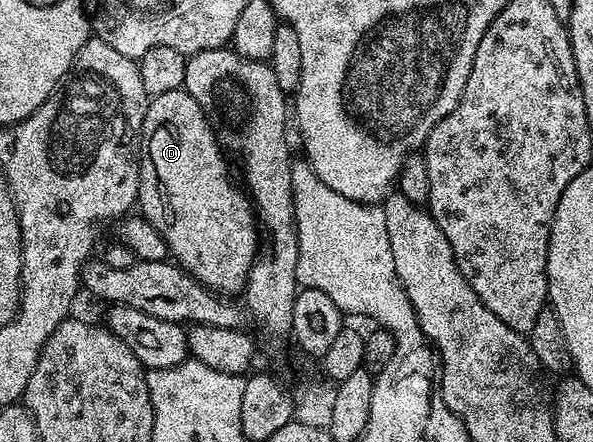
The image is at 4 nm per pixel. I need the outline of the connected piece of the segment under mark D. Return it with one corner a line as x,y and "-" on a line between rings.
186,89
154,96
143,118
139,152
138,210
165,237
170,258
208,290
223,297
238,296
247,285
255,257
259,254
261,232
254,206
242,186
234,187
227,176
227,163
206,113

